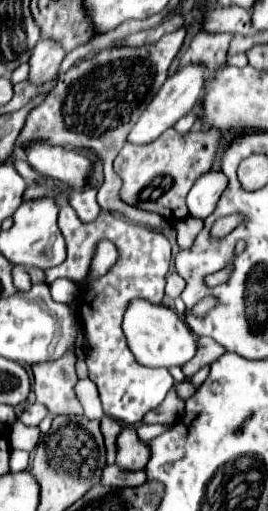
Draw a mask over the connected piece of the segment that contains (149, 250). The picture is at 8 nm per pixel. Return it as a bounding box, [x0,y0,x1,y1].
[45,205,175,425]

